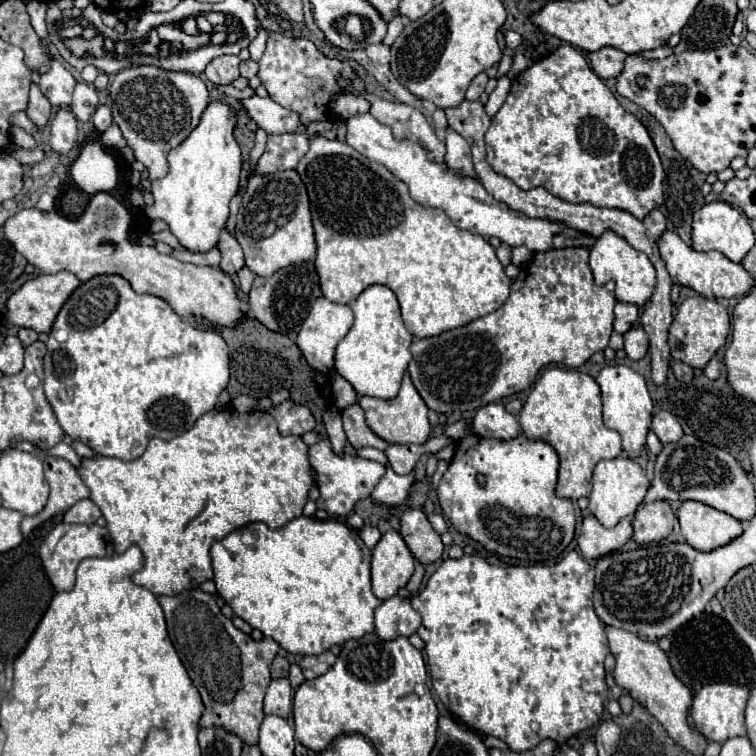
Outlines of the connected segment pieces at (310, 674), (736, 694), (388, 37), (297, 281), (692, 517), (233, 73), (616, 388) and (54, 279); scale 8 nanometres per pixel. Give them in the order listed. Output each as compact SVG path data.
M323 652L319 656L303 656L303 660L299 662L305 680L313 680L321 674L325 674L333 664L335 664L335 656L331 652Z
M721 682L721 684L703 686L703 690L699 690L693 700L693 708L691 708L693 722L697 730L709 742L725 742L727 738L743 736L745 734L745 714L743 712L745 712L747 700L749 700L749 690L737 684Z
M403 18L391 20L389 26L387 26L387 34L385 34L385 38L383 38L383 44L385 44L385 46L391 46L391 44L395 42L395 38L401 34L401 30L403 30Z
M301 262L295 266L281 268L267 278L257 276L249 292L249 310L265 328L281 334L297 334L299 326L303 324L303 318L307 318L315 298L319 296L319 276L315 272L313 262Z
M685 500L677 510L677 518L685 542L701 552L725 546L743 532L739 520L697 500Z
M219 56L211 60L205 68L205 76L213 84L231 84L239 78L239 58L237 56Z
M607 366L599 372L597 384L601 386L601 396L603 396L603 422L607 428L615 430L621 434L621 444L623 452L629 458L637 458L645 446L647 432L651 428L651 396L647 390L647 384L641 374L627 366Z
M57 272L57 274L39 274L31 280L27 280L17 292L13 292L7 298L7 320L15 326L23 328L33 328L35 332L49 332L51 324L65 304L65 300L71 296L71 292L79 286L81 282L69 274L69 272Z

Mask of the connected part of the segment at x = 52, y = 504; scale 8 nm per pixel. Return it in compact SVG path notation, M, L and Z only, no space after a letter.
M45 456L43 458L43 468L45 468L45 478L47 478L49 488L51 488L49 502L39 514L23 518L21 530L23 530L25 537L29 535L33 528L37 528L45 520L49 520L53 514L65 512L73 504L77 504L79 500L89 496L87 486L83 484L83 480L77 474L77 468L71 462L67 462L65 458Z

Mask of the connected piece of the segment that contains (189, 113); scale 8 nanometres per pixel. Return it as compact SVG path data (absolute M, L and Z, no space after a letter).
M131 66L115 74L107 104L135 158L147 168L149 180L167 174L167 154L177 148L199 124L209 104L205 82L189 72L169 72L155 66Z

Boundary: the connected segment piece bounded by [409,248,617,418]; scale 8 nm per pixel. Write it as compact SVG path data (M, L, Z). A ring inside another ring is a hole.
M563 248L551 252L533 254L531 262L521 268L519 276L511 284L511 294L507 302L467 326L443 332L431 338L415 338L409 346L413 358L409 362L411 380L425 400L425 404L445 416L461 414L463 418L473 416L479 406L499 402L511 394L529 388L539 370L557 364L565 368L581 366L591 354L603 352L609 346L609 336L613 332L613 306L615 306L615 284L597 286L589 268L587 248Z

